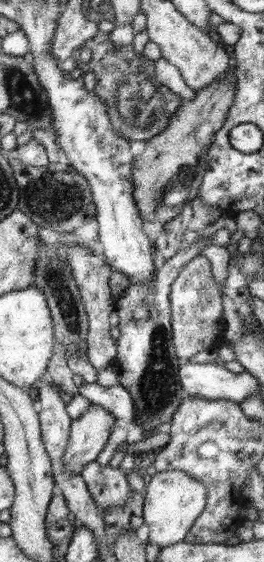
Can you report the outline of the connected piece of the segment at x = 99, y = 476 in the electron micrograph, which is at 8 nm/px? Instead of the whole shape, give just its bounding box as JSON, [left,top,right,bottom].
[81,462,132,514]

